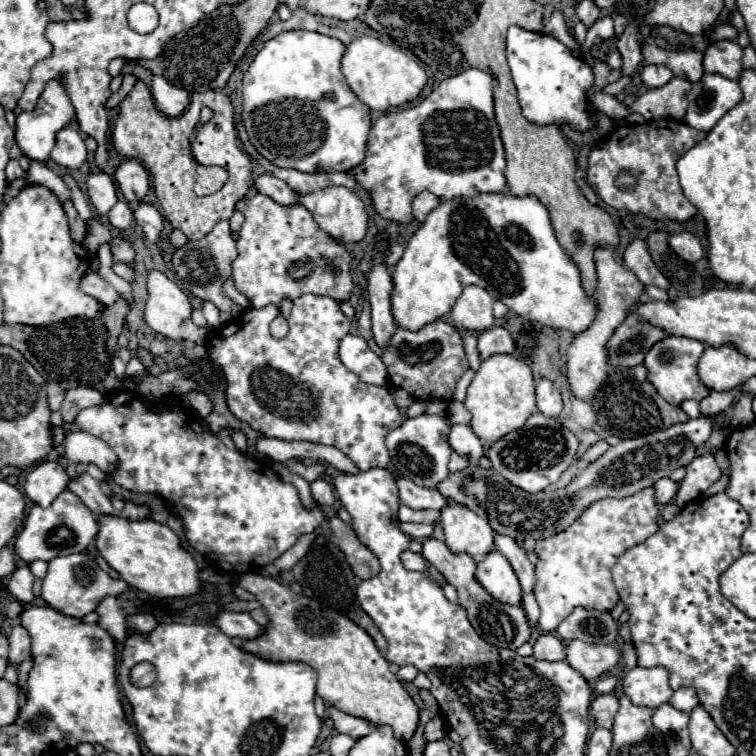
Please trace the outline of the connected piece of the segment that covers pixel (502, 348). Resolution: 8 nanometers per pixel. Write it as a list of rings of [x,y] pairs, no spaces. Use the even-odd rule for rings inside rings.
[[[493,326],[493,328],[479,334],[477,348],[479,348],[481,358],[487,360],[493,354],[511,354],[515,350],[515,342],[505,328]]]

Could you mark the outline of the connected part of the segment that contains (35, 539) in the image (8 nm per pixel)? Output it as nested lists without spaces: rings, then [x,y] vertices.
[[[65,490],[53,500],[49,508],[41,508],[41,506],[31,508],[23,524],[23,530],[15,540],[15,554],[23,562],[33,562],[33,560],[49,562],[57,556],[79,554],[95,540],[97,530],[99,530],[99,524],[95,516],[85,508],[85,504],[71,490]]]

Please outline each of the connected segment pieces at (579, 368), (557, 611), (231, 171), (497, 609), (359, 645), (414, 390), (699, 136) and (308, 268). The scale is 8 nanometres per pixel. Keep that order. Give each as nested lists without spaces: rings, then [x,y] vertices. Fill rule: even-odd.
[[[599,248],[595,252],[595,264],[599,276],[599,284],[595,290],[597,316],[593,324],[581,334],[577,334],[571,346],[567,348],[567,378],[571,392],[587,402],[595,396],[597,388],[607,378],[607,340],[611,338],[611,332],[619,328],[619,324],[627,318],[631,308],[643,298],[643,284],[627,268],[623,268],[623,262],[615,258],[615,252],[611,248]]]
[[[645,488],[627,498],[605,498],[589,506],[565,532],[537,540],[535,554],[539,562],[535,596],[541,608],[537,628],[555,632],[555,628],[573,612],[573,608],[593,608],[609,612],[617,606],[619,596],[611,578],[611,568],[617,558],[631,546],[655,534],[659,522],[659,506],[653,500],[653,488]]]
[[[137,82],[135,88],[131,90],[131,94],[121,102],[119,110],[121,112],[119,112],[115,128],[113,128],[113,146],[123,158],[135,158],[149,170],[149,174],[153,178],[157,200],[161,204],[161,212],[173,228],[183,230],[189,240],[201,240],[203,236],[207,236],[213,230],[213,226],[219,220],[231,218],[235,204],[251,188],[253,162],[241,150],[239,138],[235,132],[235,124],[233,124],[233,106],[225,94],[219,94],[215,90],[197,92],[191,96],[189,106],[179,116],[171,118],[155,108],[155,100],[153,100],[149,88],[143,82]],[[203,106],[209,106],[209,108],[213,108],[213,112],[219,112],[217,118],[219,118],[219,126],[223,126],[223,136],[235,138],[235,148],[231,148],[229,144],[223,144],[223,148],[219,148],[219,154],[223,150],[223,156],[219,158],[219,166],[227,170],[229,178],[219,192],[209,194],[209,196],[197,196],[193,192],[197,162],[191,154],[191,144],[189,144],[189,134],[195,128],[195,110],[201,110]]]
[[[429,538],[429,540],[423,542],[421,554],[457,590],[459,604],[467,610],[469,622],[473,624],[473,628],[479,632],[479,636],[485,642],[489,642],[495,648],[509,648],[509,650],[517,650],[519,646],[523,646],[525,642],[529,642],[529,638],[531,638],[531,624],[529,624],[523,608],[521,606],[511,606],[511,604],[501,604],[499,600],[495,600],[475,580],[475,568],[477,568],[477,564],[475,564],[475,560],[471,556],[467,556],[467,554],[451,554],[449,548],[445,546],[445,542],[439,542],[435,538]]]
[[[243,574],[241,586],[255,594],[271,618],[271,626],[257,640],[247,640],[245,650],[263,656],[263,660],[299,660],[309,664],[317,672],[316,693],[331,706],[345,714],[359,716],[373,726],[391,726],[397,740],[409,742],[419,724],[419,706],[405,692],[403,684],[391,672],[389,662],[379,652],[371,636],[347,616],[319,606],[319,602],[309,600],[291,592],[287,586],[279,584],[275,578],[265,578],[261,574]]]
[[[435,320],[417,332],[399,326],[383,352],[383,364],[387,366],[391,384],[419,400],[451,400],[457,380],[469,368],[461,334],[443,320]]]
[[[655,120],[655,122],[645,122],[641,126],[625,124],[617,128],[617,132],[613,132],[611,138],[601,148],[591,150],[587,182],[593,184],[597,196],[613,208],[619,210],[625,208],[633,214],[645,214],[655,220],[685,222],[691,216],[695,216],[697,208],[685,198],[679,186],[675,164],[679,156],[683,156],[683,152],[703,142],[705,136],[707,132],[695,130],[679,120]],[[621,170],[629,170],[637,176],[637,186],[633,188],[633,192],[621,192],[615,188],[613,182]]]
[[[255,194],[247,202],[241,200],[237,210],[243,212],[245,222],[237,240],[239,256],[233,262],[233,282],[253,308],[263,308],[267,304],[279,308],[283,298],[293,300],[307,292],[329,296],[337,302],[347,302],[351,298],[351,256],[345,246],[315,224],[307,208],[301,204],[283,208],[283,204],[275,204],[269,196]]]

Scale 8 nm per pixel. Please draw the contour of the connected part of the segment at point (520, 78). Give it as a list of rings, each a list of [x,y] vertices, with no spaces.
[[[511,26],[507,34],[507,62],[517,88],[519,104],[531,124],[571,126],[575,132],[587,132],[597,126],[587,98],[587,92],[593,86],[593,68],[583,58],[573,56],[563,42],[549,34]]]

